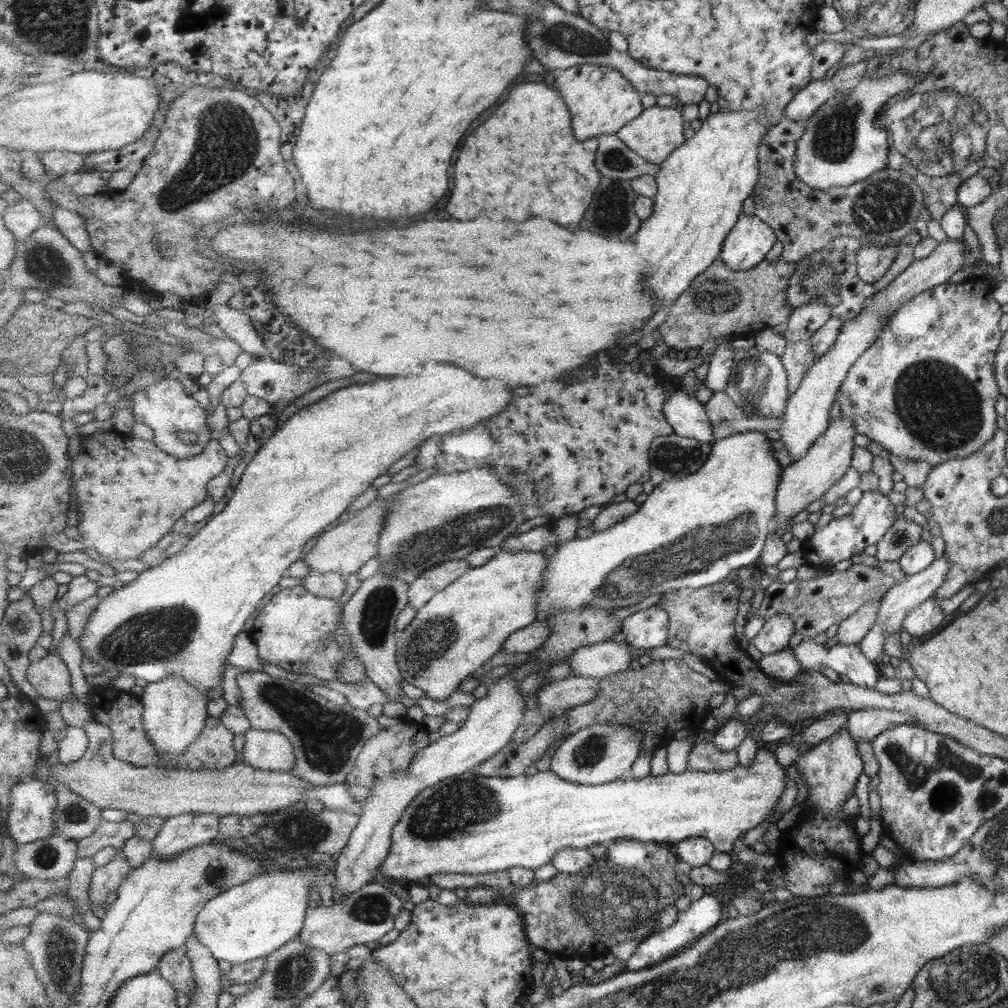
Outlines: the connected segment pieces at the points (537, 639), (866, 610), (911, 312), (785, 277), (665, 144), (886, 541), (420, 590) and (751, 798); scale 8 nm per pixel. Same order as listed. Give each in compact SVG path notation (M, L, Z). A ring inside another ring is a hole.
M536 621L534 624L519 630L506 641L504 650L506 653L532 652L544 647L548 638L552 636L552 627L546 621Z
M880 600L878 602L866 602L852 616L839 622L840 626L837 631L839 642L857 645L874 626L879 608Z
M972 277L962 283L954 284L949 281L922 290L916 294L910 302L904 302L898 310L888 318L882 334L878 334L876 342L860 354L860 358L848 370L846 378L842 381L841 388L837 390L836 400L841 404L842 418L852 418L855 420L855 430L857 434L866 435L872 441L880 444L893 456L913 462L926 462L930 467L934 467L955 459L970 457L973 453L981 450L993 437L997 428L997 413L994 408L1000 392L994 376L994 366L996 351L1000 346L1003 332L1000 331L1000 318L1002 318L1001 304L993 297L994 285L989 277Z
M718 256L672 306L668 322L659 327L663 339L682 355L712 338L726 334L736 337L741 332L760 331L788 322L792 310L786 306L786 289L794 269L795 263L780 257L774 262L762 260L752 269L734 270Z
M656 105L646 109L641 117L631 121L624 129L620 130L618 135L640 156L648 158L654 164L661 165L669 160L674 150L680 149L688 142L686 139L688 136L684 134L687 126L688 122L684 121L680 106L662 107Z
M898 517L876 543L878 553L875 557L878 561L900 561L908 548L922 541L922 529L916 522Z
M450 560L428 569L411 584L409 604L418 610L424 608L433 598L446 590L453 582L473 569L469 560Z
M758 748L757 755L753 759L750 766L745 767L738 765L736 769L728 771L710 771L710 770L686 770L682 773L668 773L660 776L648 775L646 778L639 779L632 775L626 775L622 779L614 782L609 782L600 785L586 785L578 784L562 778L561 775L554 771L538 772L535 775L522 775L519 777L489 777L476 773L476 771L468 771L461 775L453 776L445 781L439 781L437 785L424 790L420 796L406 809L402 820L396 825L393 834L393 846L390 852L389 859L380 866L380 872L376 876L388 878L401 878L408 880L408 882L416 882L424 876L433 877L438 873L458 873L465 875L486 874L490 872L498 872L499 870L510 870L514 867L532 868L534 870L541 869L542 866L549 865L553 862L554 856L558 852L562 852L565 848L582 848L588 849L598 844L608 845L613 841L618 841L620 838L636 839L638 841L646 842L669 842L681 843L687 838L704 837L709 839L716 847L718 852L729 853L734 847L734 841L740 837L745 836L746 832L751 828L758 826L769 820L775 822L774 812L776 811L776 804L786 788L784 769L775 758L772 752L766 748Z

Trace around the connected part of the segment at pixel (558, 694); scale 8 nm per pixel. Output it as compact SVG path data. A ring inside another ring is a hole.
M570 676L565 679L555 680L543 686L538 692L539 702L542 705L542 710L546 714L556 714L558 710L573 709L582 705L593 702L602 690L602 679L600 678L586 678L586 676Z

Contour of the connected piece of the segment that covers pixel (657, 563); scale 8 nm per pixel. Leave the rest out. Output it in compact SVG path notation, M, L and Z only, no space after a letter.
M742 432L734 434L729 438L712 443L712 451L706 463L694 472L692 475L679 478L679 480L666 480L660 486L657 486L638 513L632 517L626 517L618 522L618 525L610 527L608 530L597 531L594 535L586 538L575 537L557 548L557 552L549 558L549 569L546 569L546 581L542 581L542 589L538 593L538 606L541 607L542 618L550 618L556 616L568 608L578 610L584 606L600 606L600 608L621 609L634 606L642 600L646 600L652 594L662 594L671 589L704 589L710 585L716 585L718 581L724 581L726 578L740 567L757 567L758 560L762 555L765 540L770 533L770 524L776 512L775 495L780 482L780 474L782 468L778 466L773 458L769 448L769 439L765 435L757 432Z

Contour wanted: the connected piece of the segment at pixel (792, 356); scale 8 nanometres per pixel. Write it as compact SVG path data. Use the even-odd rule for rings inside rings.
M798 340L798 342L786 344L780 360L787 372L790 395L796 391L812 363L816 363L818 359L820 359L820 356L814 356L810 340Z

